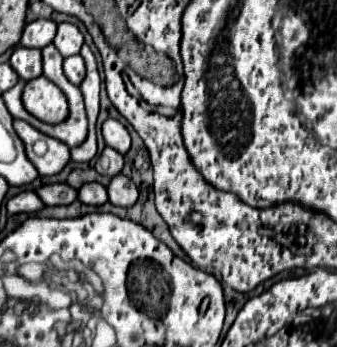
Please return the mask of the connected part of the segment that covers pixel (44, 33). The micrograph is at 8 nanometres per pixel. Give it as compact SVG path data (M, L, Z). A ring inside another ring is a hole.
M37 19L33 23L27 23L21 45L31 47L31 49L43 49L49 43L53 43L53 37L57 33L57 23L51 19Z

